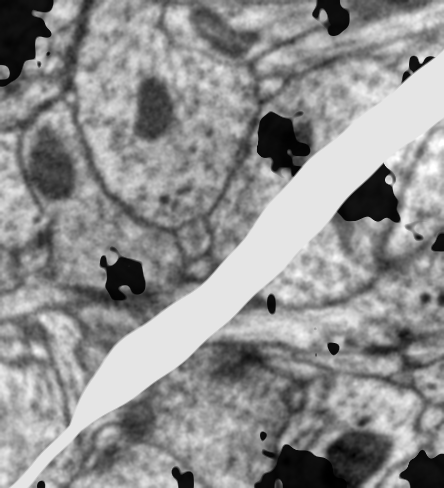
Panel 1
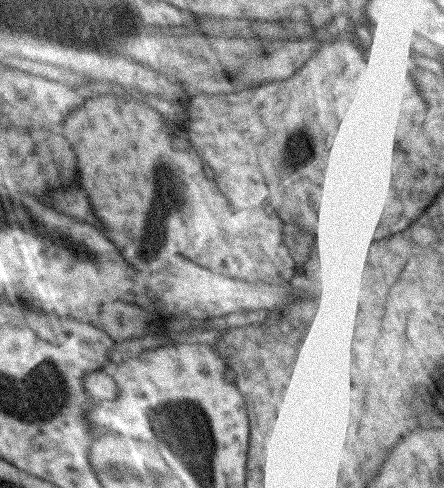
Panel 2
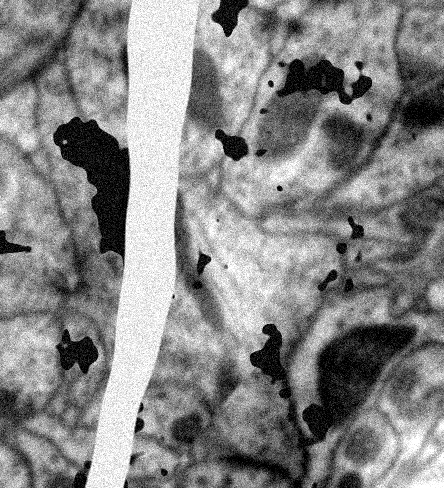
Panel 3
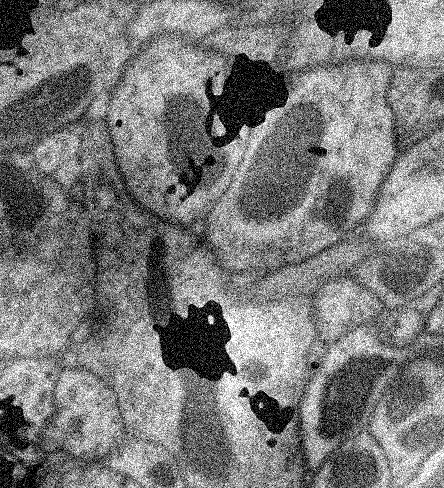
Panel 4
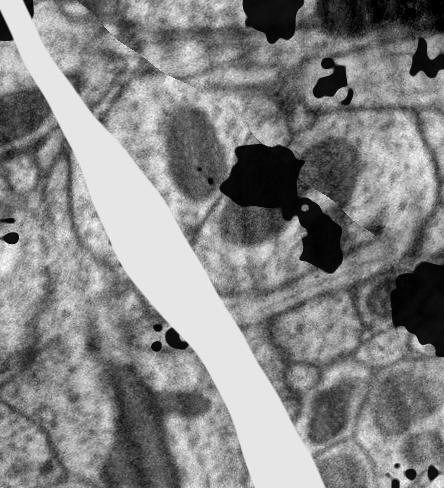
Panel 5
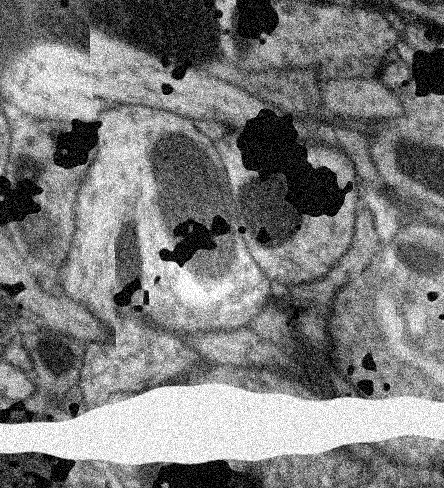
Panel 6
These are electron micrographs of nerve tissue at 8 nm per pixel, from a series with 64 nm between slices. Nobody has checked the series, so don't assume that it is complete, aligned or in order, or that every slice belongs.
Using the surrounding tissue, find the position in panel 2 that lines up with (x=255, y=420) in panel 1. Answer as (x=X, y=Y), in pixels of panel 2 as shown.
(x=267, y=381)

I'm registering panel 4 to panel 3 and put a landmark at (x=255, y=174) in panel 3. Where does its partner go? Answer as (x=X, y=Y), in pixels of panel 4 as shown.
(x=248, y=218)

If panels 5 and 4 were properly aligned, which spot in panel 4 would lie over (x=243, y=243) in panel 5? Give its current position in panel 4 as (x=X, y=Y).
(x=258, y=231)

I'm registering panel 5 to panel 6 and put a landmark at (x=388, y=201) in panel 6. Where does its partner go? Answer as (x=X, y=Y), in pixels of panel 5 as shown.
(x=44, y=161)

